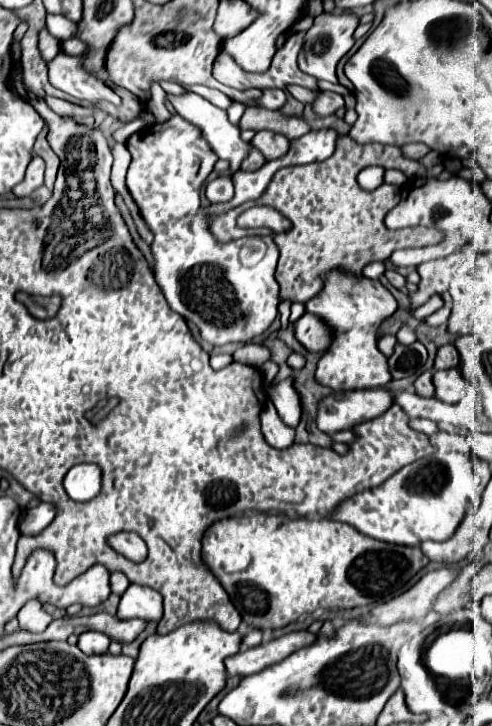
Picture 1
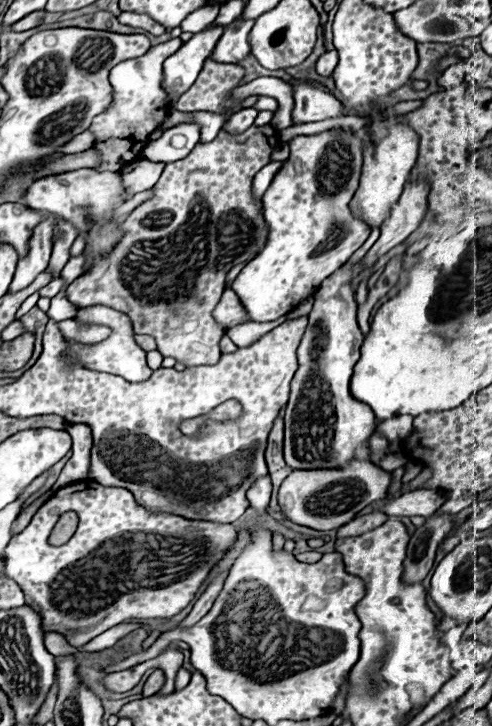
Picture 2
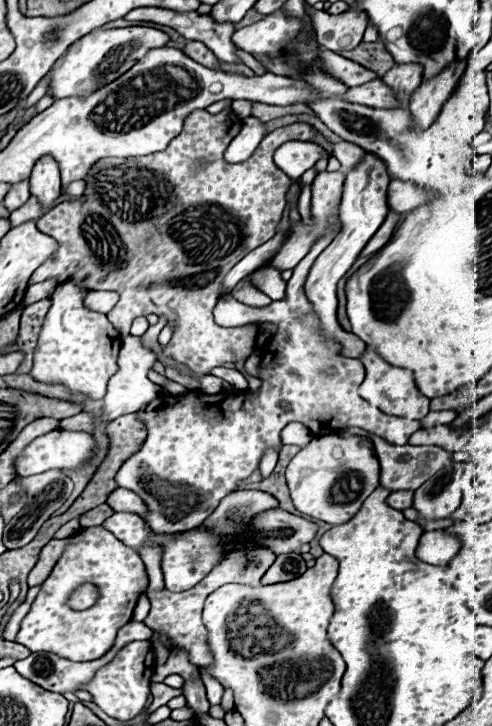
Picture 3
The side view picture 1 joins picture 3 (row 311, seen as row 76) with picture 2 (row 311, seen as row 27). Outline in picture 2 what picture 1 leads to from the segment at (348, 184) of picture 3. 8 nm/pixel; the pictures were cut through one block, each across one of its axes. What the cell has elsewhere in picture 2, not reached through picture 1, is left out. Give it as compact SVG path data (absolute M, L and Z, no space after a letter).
M360 264L338 268L314 296L314 308L308 316L308 328L298 346L298 370L292 380L290 400L286 404L284 430L284 460L292 470L322 470L344 468L358 458L358 452L368 444L376 416L358 400L352 400L350 378L360 358L362 332L358 328L352 280L358 276Z

